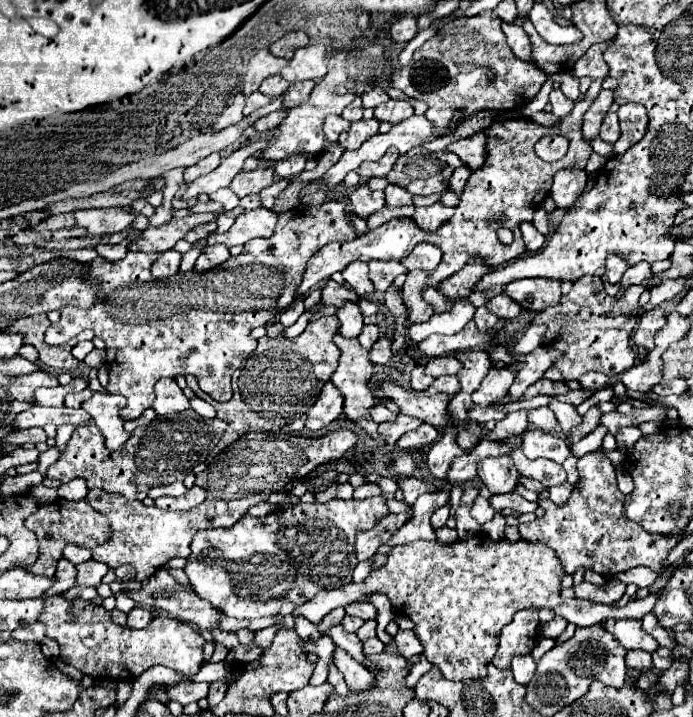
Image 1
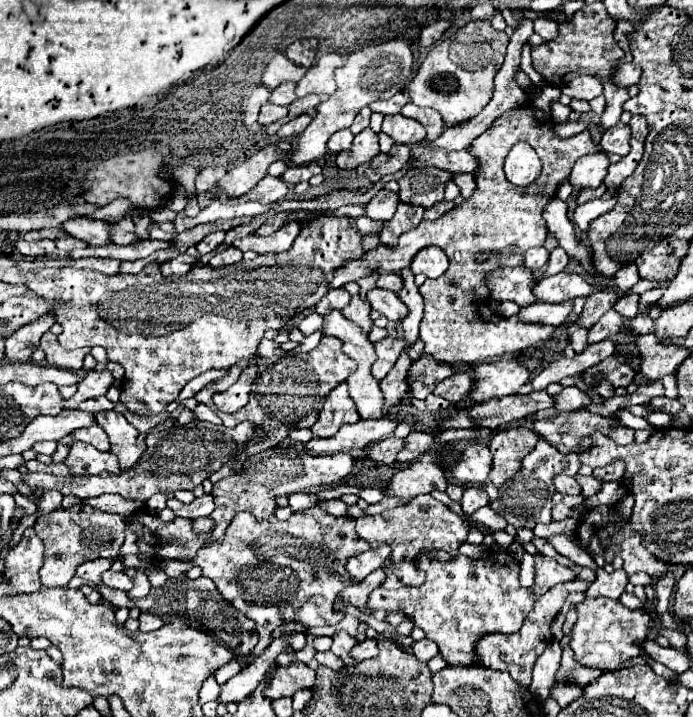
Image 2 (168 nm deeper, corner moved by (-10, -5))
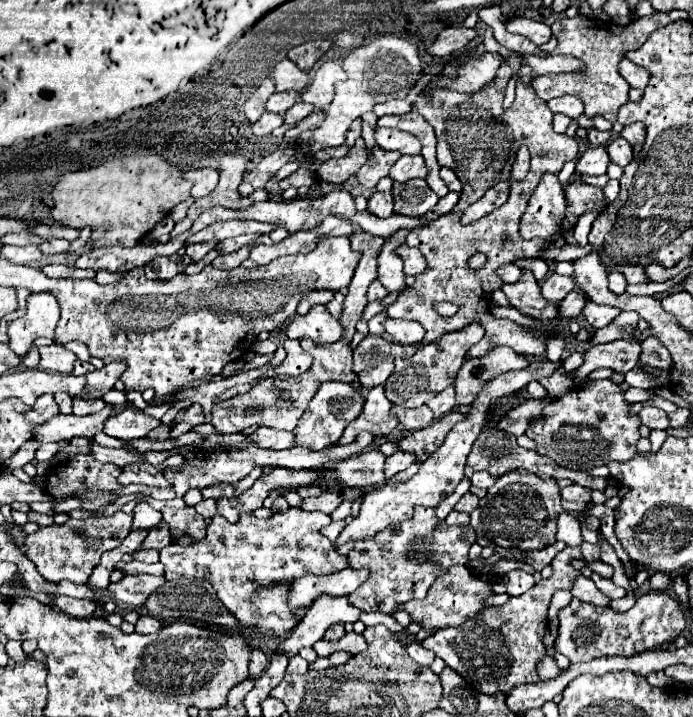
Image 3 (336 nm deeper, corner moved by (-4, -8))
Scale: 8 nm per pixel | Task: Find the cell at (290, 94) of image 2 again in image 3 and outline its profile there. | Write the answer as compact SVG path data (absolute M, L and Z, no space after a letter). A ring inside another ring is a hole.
M288 91L288 93L274 93L274 95L268 99L268 103L266 103L266 111L282 115L282 113L288 111L296 101L298 101L298 95L296 95L294 91Z

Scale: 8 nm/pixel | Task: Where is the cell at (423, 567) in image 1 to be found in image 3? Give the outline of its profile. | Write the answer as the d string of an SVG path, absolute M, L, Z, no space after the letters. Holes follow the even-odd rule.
M454 565L450 567L428 591L424 599L410 601L402 609L412 615L412 621L420 621L422 629L444 629L450 625L460 625L468 617L476 617L478 611L482 611L482 601L490 597L490 581L480 581L480 575L472 573L464 565Z

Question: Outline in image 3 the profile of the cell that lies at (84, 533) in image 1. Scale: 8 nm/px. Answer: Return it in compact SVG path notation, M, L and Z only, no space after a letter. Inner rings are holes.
M122 511L110 517L88 517L88 519L68 519L64 525L40 527L38 533L32 533L24 541L24 553L36 565L38 573L48 581L72 581L88 583L92 569L100 563L102 553L118 547L126 535L132 531L132 515Z

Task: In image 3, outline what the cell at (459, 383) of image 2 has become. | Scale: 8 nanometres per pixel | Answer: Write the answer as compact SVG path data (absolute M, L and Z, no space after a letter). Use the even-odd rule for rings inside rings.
M454 387L444 389L444 391L438 393L434 399L430 399L426 405L432 409L432 413L434 413L436 419L444 417L444 415L450 413L450 411L454 409L454 405L456 405L456 403L454 403Z

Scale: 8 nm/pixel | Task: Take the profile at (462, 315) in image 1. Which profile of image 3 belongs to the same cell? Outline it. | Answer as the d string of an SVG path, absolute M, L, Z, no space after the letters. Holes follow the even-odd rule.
M366 335L354 349L354 375L364 389L384 385L394 371L394 359L410 359L414 351L414 345L388 343L378 335Z

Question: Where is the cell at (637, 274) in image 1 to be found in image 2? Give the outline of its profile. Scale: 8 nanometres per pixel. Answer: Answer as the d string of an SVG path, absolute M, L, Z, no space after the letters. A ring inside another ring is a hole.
M626 294L616 302L614 310L620 312L624 318L634 318L638 314L638 302L640 302L638 294Z

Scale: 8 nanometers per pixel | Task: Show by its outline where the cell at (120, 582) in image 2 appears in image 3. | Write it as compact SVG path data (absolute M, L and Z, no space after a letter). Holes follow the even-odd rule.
M134 575L134 577L124 577L120 583L112 583L108 591L118 601L130 603L134 607L142 607L148 595L152 595L152 591L156 591L160 585L164 585L164 577Z

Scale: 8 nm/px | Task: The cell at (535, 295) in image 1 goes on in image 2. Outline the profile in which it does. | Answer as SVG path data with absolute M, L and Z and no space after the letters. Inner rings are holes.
M560 272L556 276L544 278L534 286L534 296L540 302L560 304L566 300L574 300L576 296L590 296L594 292L604 290L604 287L588 284L580 274Z

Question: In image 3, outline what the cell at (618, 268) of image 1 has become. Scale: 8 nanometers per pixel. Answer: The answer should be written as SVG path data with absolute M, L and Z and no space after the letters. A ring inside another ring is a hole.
M610 273L608 275L608 289L612 291L612 293L616 293L616 295L620 295L620 293L624 293L626 291L626 279L624 279L624 275L622 273Z

